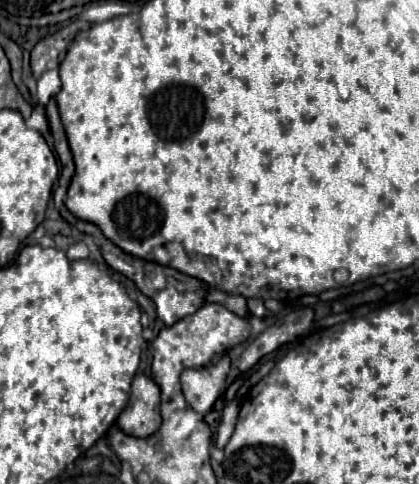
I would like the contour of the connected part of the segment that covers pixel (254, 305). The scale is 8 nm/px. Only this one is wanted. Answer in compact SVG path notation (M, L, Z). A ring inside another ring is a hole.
M249 298L247 300L247 308L249 308L249 318L263 318L267 313L262 299Z

